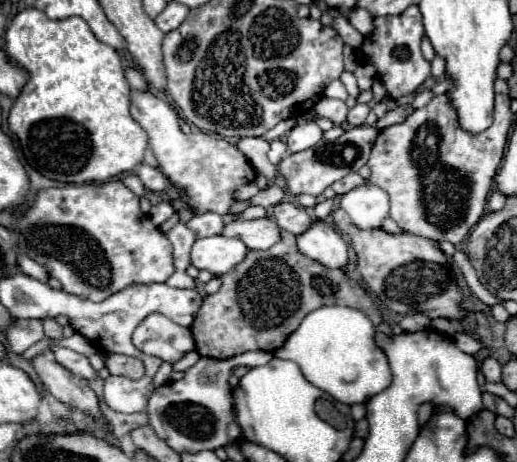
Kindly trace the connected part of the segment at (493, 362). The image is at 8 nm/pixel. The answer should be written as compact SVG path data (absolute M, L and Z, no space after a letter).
M487 357L483 363L481 363L481 371L485 375L487 381L493 381L493 383L499 383L501 381L501 365L497 359L493 357Z

